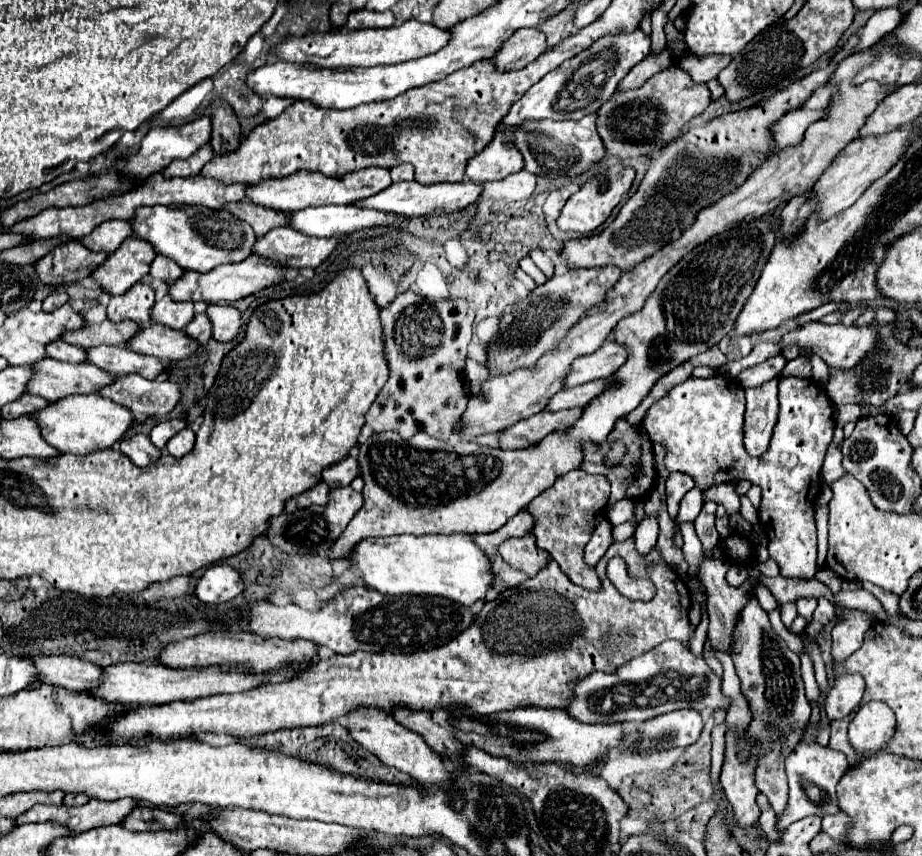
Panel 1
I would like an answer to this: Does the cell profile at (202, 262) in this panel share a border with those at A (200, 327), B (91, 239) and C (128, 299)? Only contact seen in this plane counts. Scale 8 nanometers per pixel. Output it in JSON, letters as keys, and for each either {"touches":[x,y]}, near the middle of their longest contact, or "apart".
{"A":"apart","B":{"touches":[130,227]},"C":"apart"}

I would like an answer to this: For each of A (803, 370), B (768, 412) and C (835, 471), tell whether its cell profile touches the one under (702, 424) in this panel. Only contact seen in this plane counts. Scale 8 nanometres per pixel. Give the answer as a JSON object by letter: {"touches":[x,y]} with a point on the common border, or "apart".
{"A":{"touches":[795,376]},"B":{"touches":[773,427]},"C":{"touches":[825,454]}}

